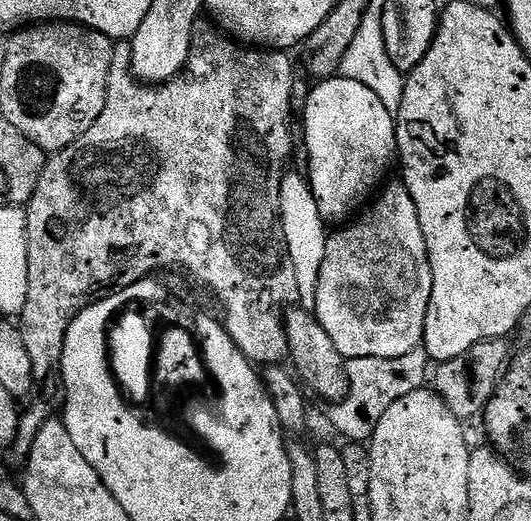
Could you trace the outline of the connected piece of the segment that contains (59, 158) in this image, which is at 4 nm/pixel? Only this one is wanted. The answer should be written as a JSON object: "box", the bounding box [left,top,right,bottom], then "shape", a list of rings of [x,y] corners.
{"box":[21,19,299,386],"shape":[[[203,19],[195,24],[195,37],[198,40],[191,46],[189,68],[178,79],[158,87],[148,87],[136,77],[134,69],[131,68],[130,44],[116,44],[109,71],[105,107],[97,123],[93,123],[93,127],[89,127],[89,131],[85,131],[81,139],[46,158],[37,191],[25,206],[29,295],[21,314],[21,328],[25,347],[29,350],[29,359],[33,362],[36,386],[60,384],[65,337],[79,313],[106,297],[112,297],[122,289],[148,280],[152,275],[158,274],[155,273],[158,269],[184,269],[193,280],[200,281],[223,304],[223,309],[227,312],[227,333],[233,339],[235,348],[242,351],[252,365],[283,365],[288,360],[290,349],[285,310],[299,301],[299,292],[297,271],[293,271],[293,259],[289,255],[289,243],[285,243],[285,231],[281,223],[281,183],[289,169],[287,160],[291,157],[291,92],[295,89],[295,69],[291,66],[291,61],[287,58],[290,56],[286,52],[244,47],[222,32],[211,33],[210,28],[212,29],[212,26]]]}

